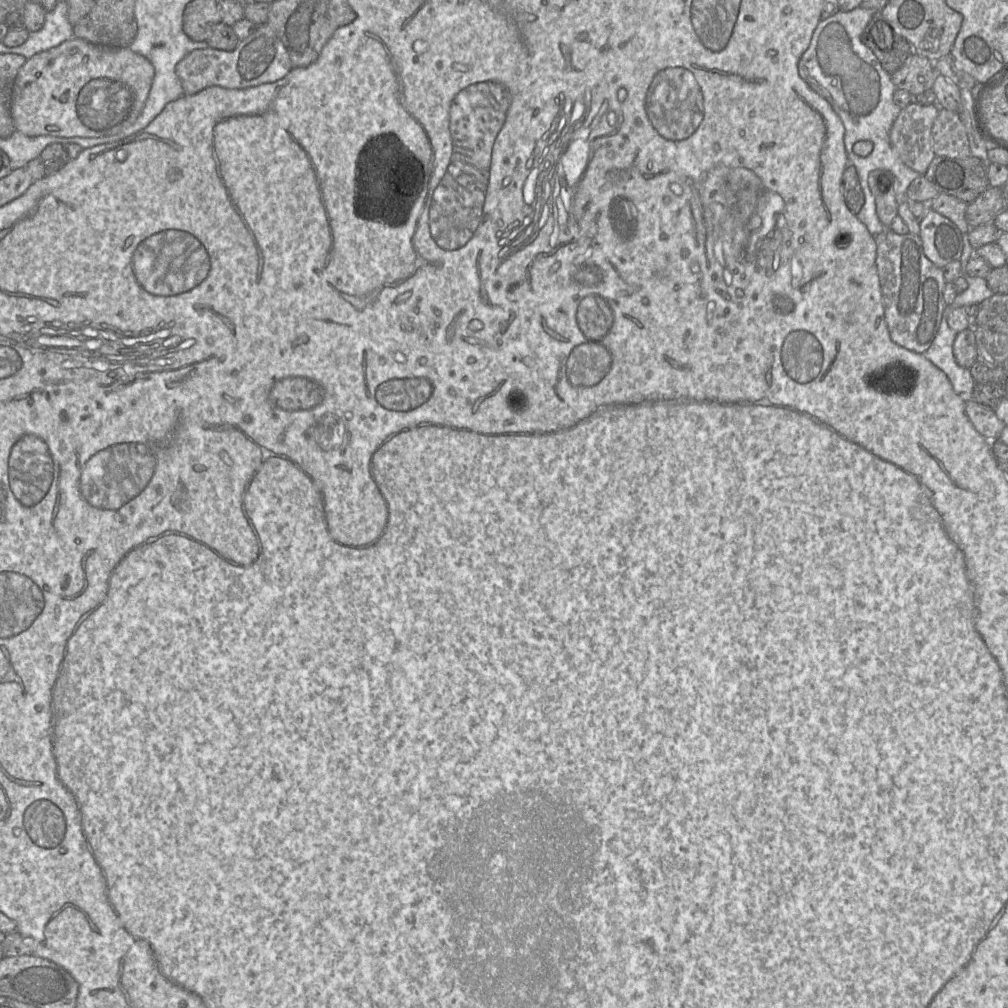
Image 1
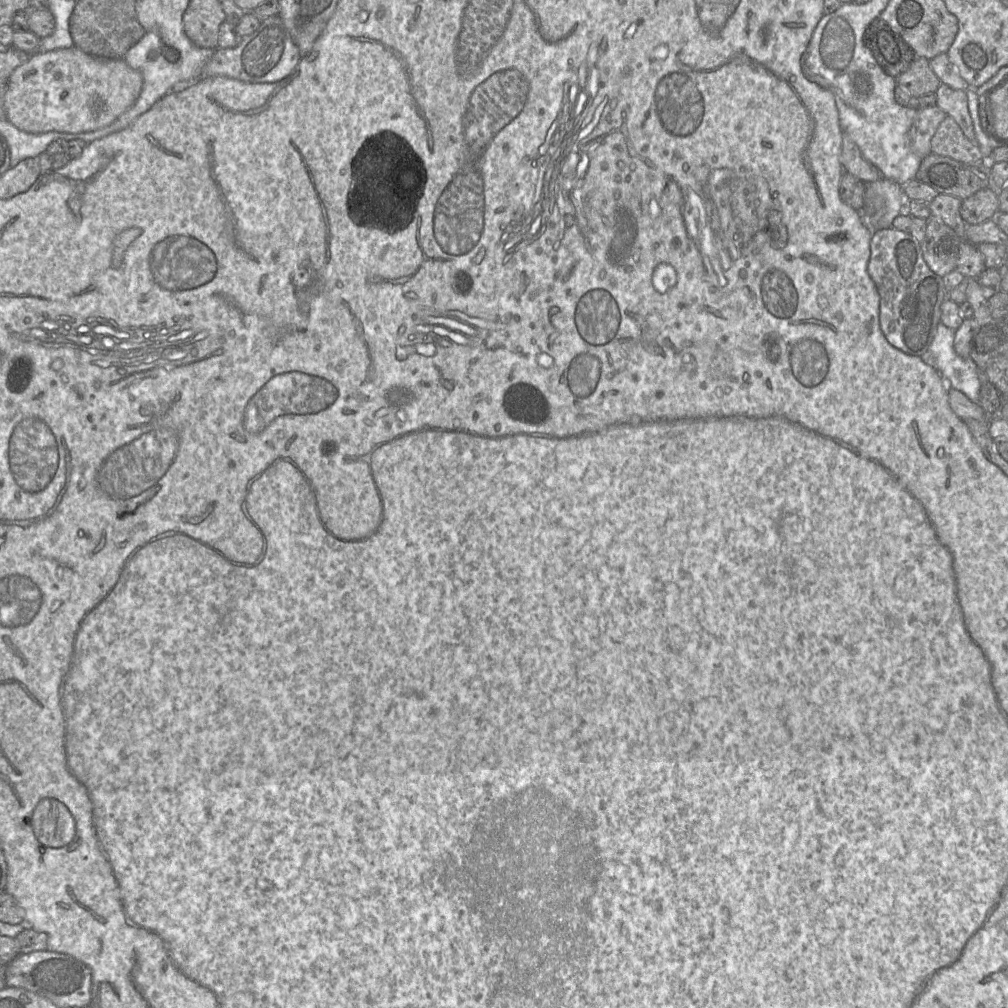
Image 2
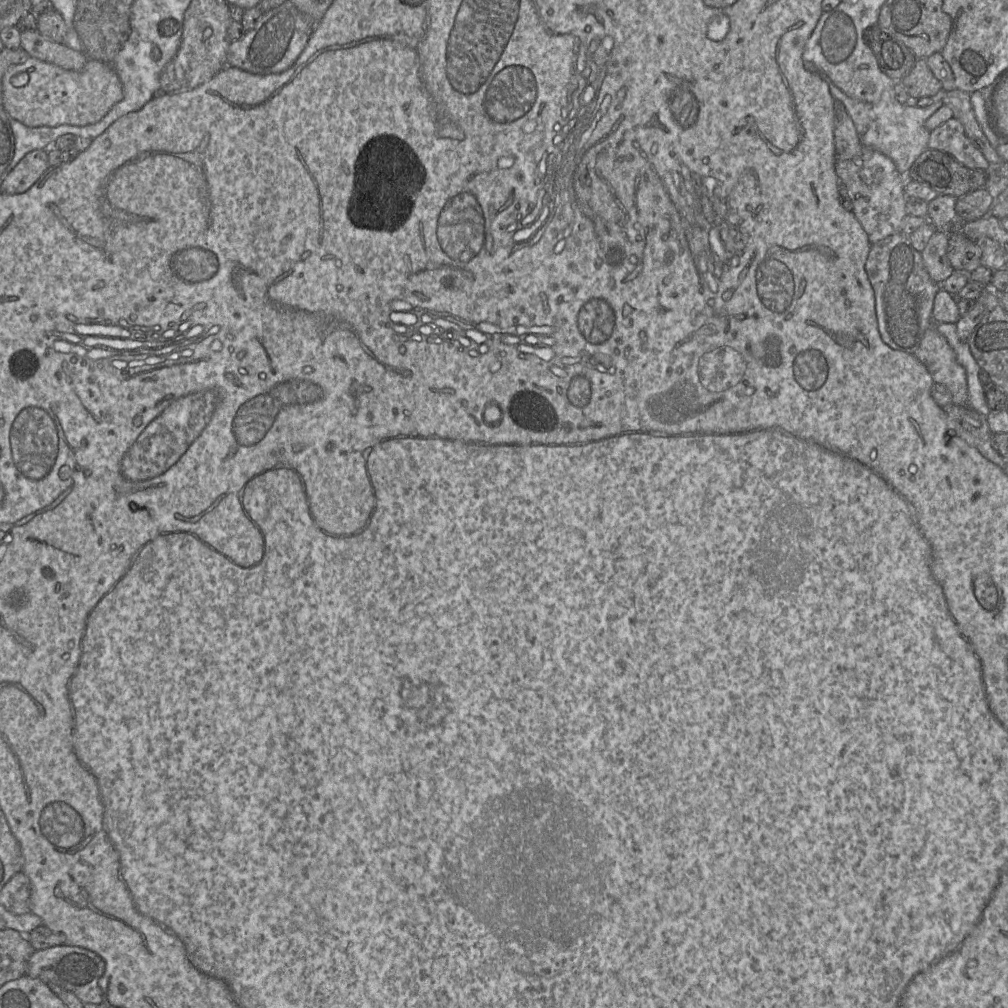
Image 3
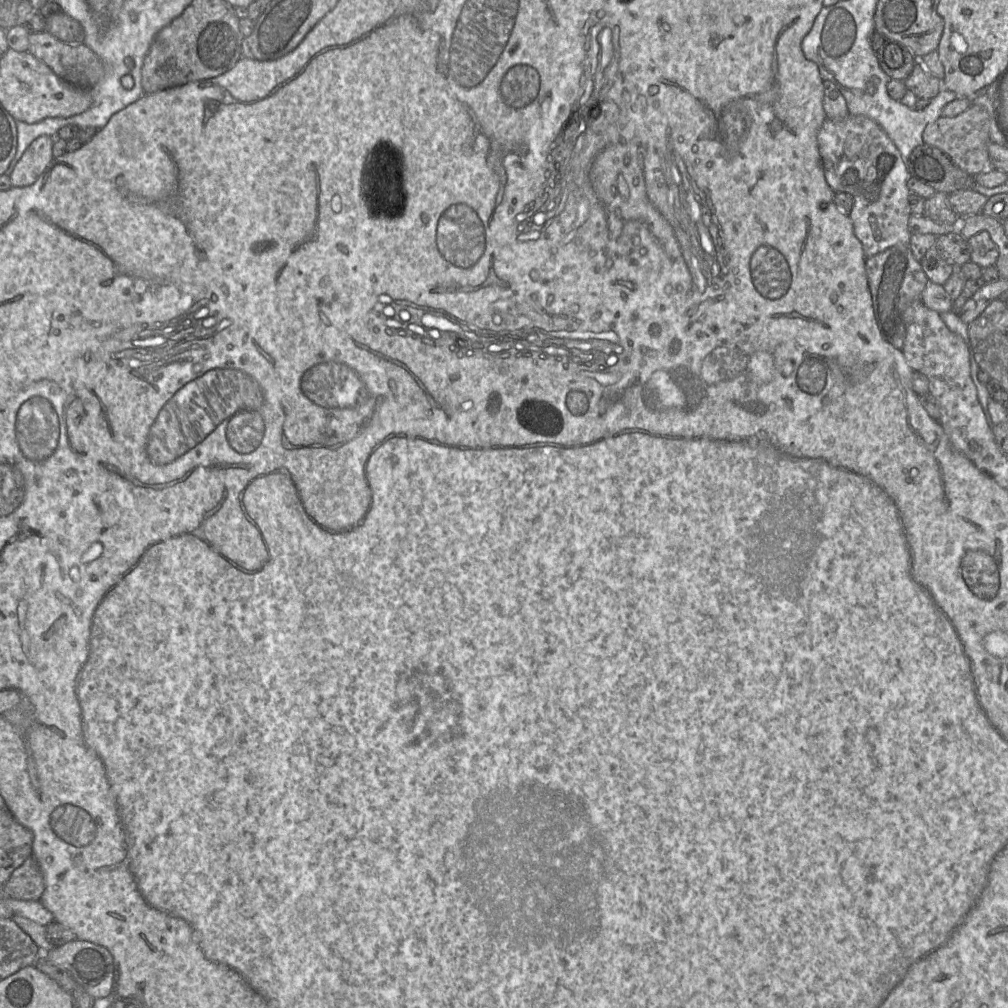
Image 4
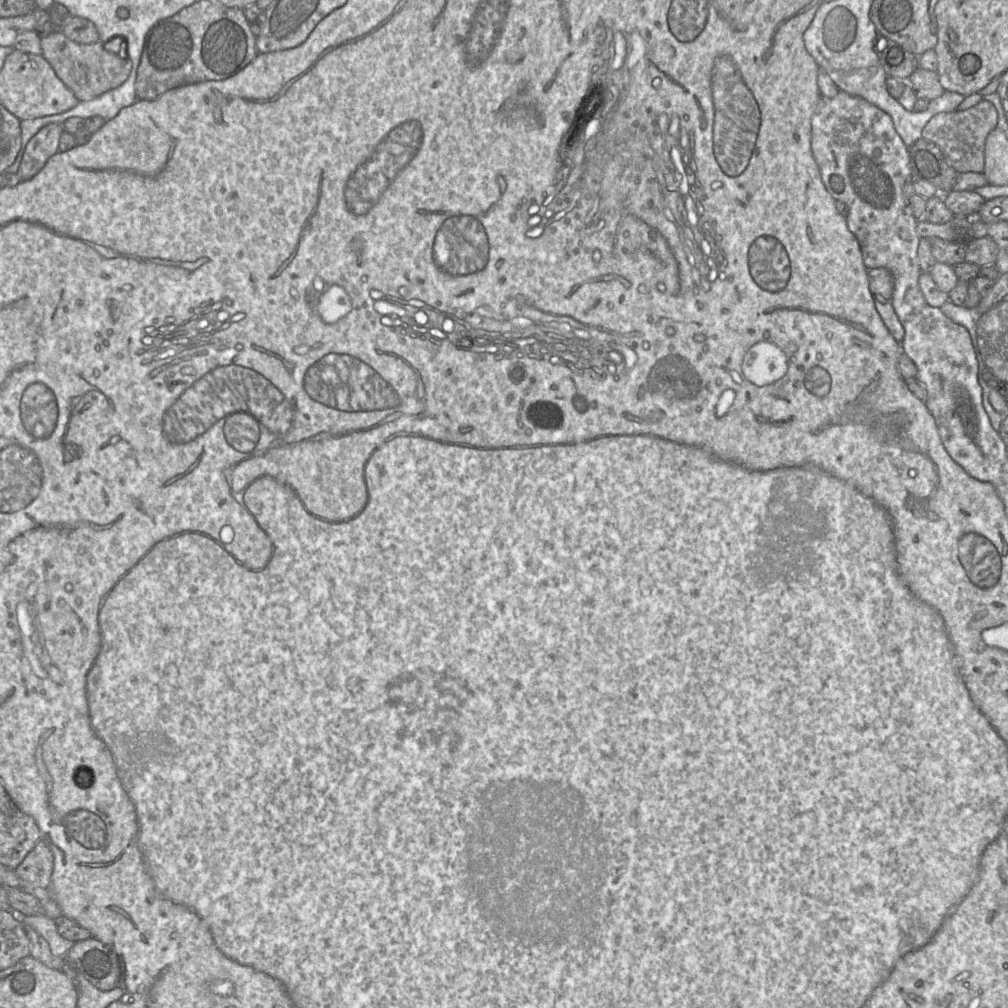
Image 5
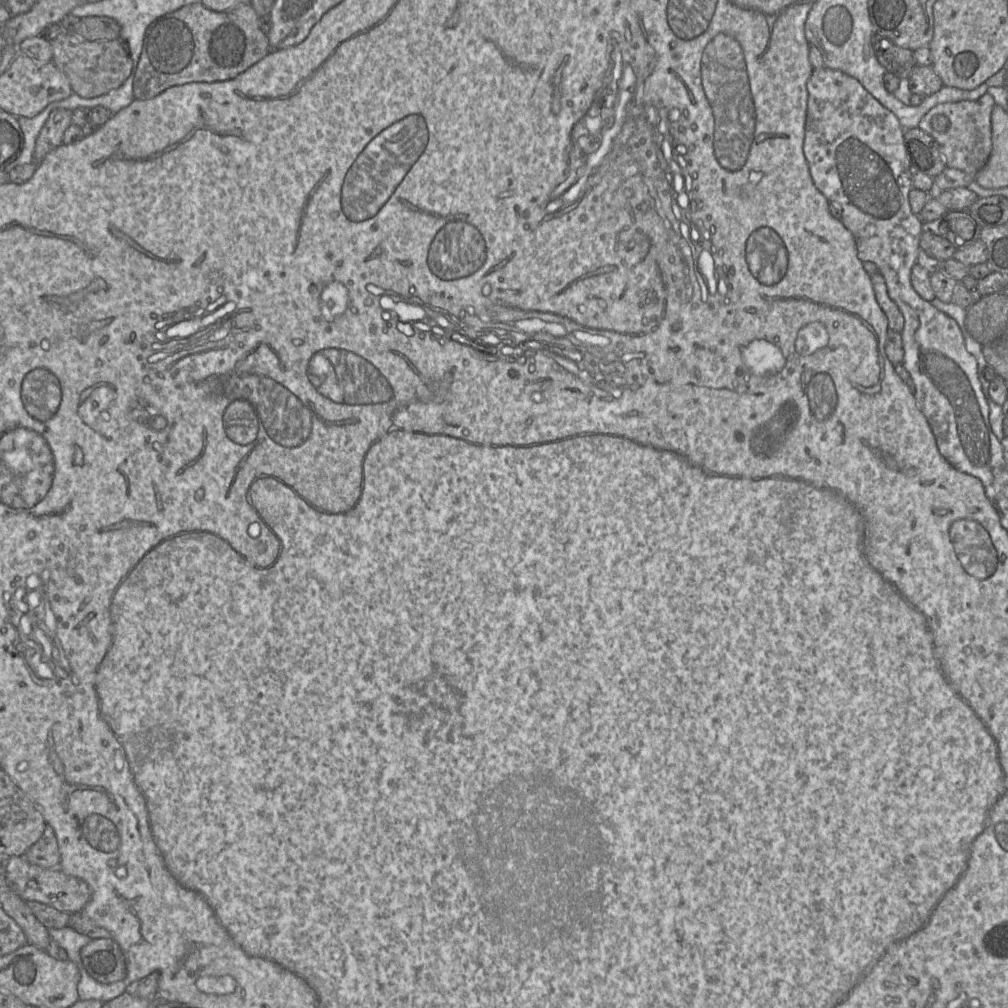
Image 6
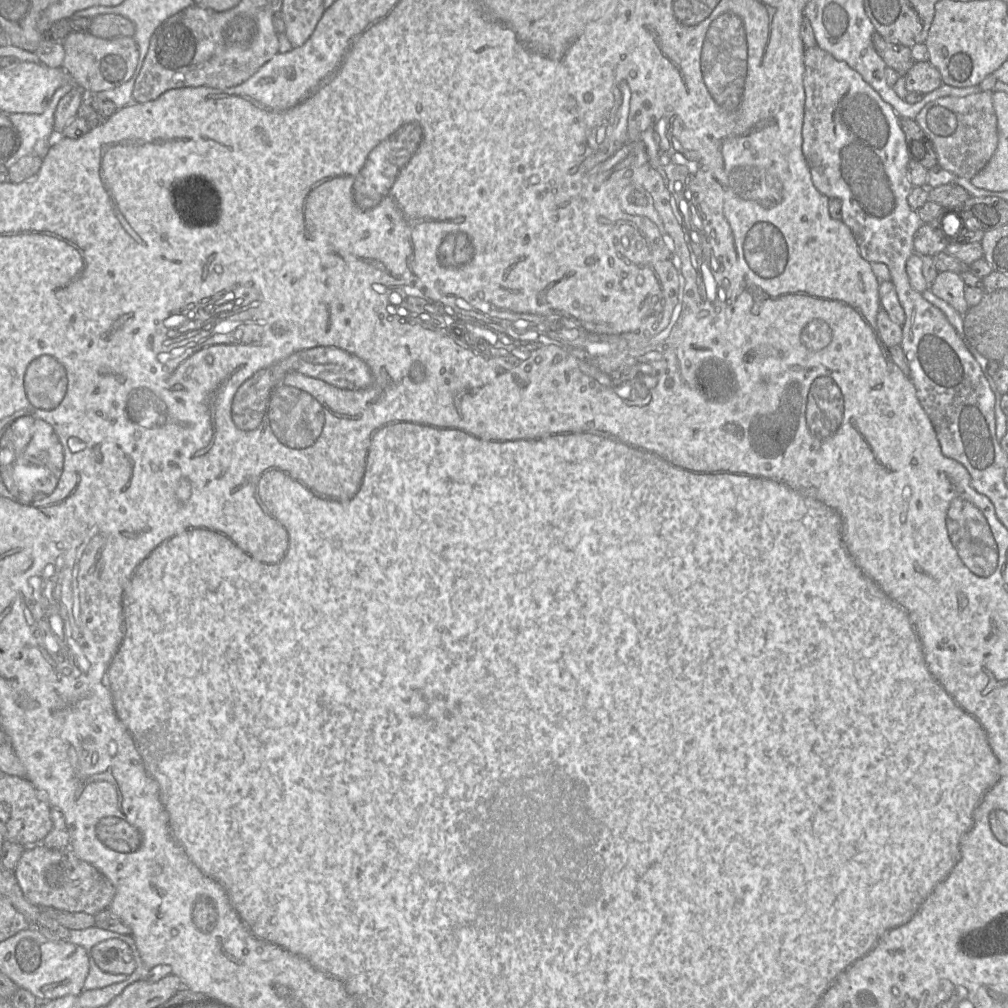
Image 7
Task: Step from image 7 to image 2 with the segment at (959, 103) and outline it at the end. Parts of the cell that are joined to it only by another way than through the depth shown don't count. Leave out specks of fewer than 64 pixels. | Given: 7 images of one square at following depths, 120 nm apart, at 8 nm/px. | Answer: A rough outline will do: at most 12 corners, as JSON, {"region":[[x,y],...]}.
{"region":[[946,115],[931,151],[960,162],[982,161],[975,142]]}

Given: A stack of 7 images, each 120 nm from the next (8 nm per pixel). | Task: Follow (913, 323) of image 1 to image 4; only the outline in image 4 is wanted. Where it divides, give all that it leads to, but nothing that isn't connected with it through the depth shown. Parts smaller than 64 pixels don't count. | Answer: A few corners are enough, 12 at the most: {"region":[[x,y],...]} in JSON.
{"region":[[909,245],[868,257],[880,333],[901,350],[903,313],[929,279]]}

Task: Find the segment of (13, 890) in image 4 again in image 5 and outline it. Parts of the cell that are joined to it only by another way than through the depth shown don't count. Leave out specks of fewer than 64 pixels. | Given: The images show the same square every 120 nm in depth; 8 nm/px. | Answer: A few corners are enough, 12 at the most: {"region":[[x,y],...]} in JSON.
{"region":[[44,839],[15,869],[32,887],[48,890],[54,857]]}

